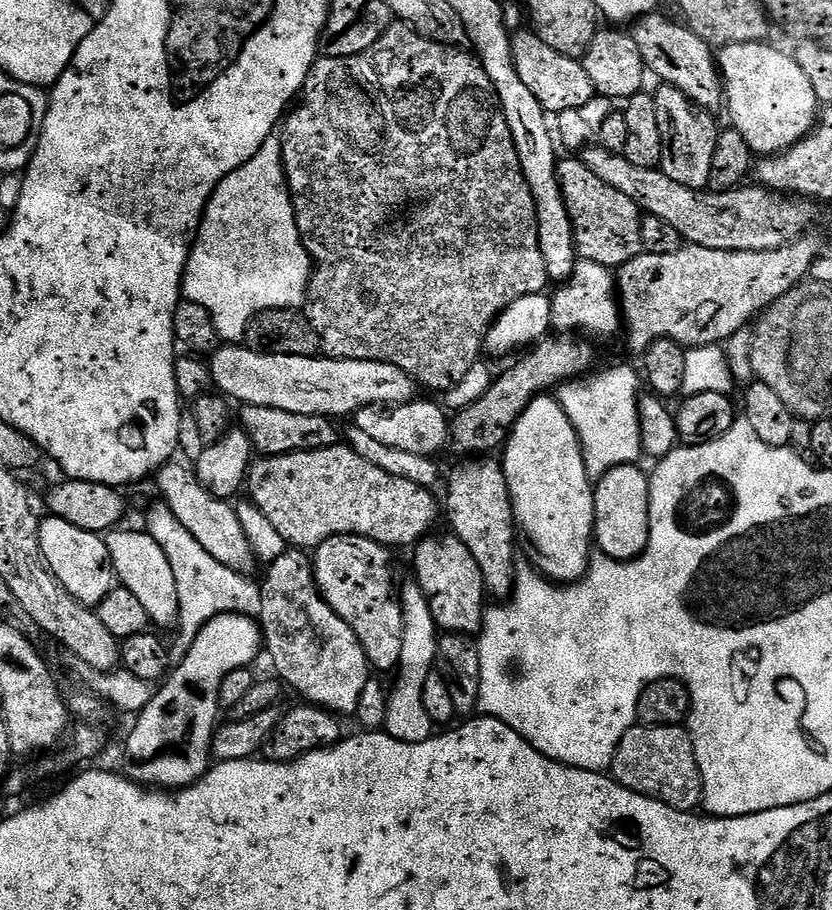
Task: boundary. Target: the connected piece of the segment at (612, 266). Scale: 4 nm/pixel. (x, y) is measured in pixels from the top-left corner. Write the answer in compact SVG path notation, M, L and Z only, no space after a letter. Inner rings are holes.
M561 159L558 164L560 190L564 195L572 220L573 240L576 254L581 261L600 264L609 270L618 270L626 262L645 251L640 225L642 209L639 204L628 197L622 190L616 190L584 165L583 159Z

